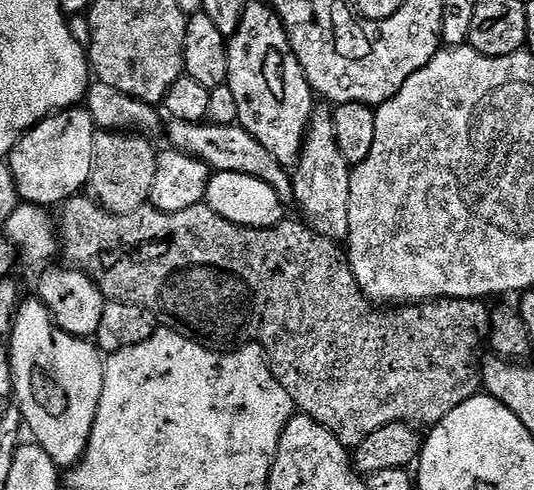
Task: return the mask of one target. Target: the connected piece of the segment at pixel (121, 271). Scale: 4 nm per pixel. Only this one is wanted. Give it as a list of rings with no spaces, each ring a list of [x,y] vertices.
[[[76,196],[62,203],[57,214],[57,238],[61,243],[62,257],[76,270],[84,270],[94,280],[97,288],[101,288],[103,297],[112,302],[128,302],[139,305],[156,315],[164,327],[175,330],[181,336],[193,340],[210,350],[238,350],[240,346],[256,345],[263,349],[267,362],[271,365],[273,376],[289,392],[295,401],[296,411],[307,414],[317,424],[321,424],[341,445],[354,448],[365,440],[365,436],[377,432],[377,428],[385,428],[385,424],[409,422],[419,428],[430,428],[439,422],[457,404],[465,404],[481,390],[481,355],[490,335],[490,314],[488,303],[478,298],[433,298],[429,302],[412,302],[399,304],[394,308],[380,308],[371,299],[363,295],[363,289],[351,271],[351,263],[346,253],[341,252],[340,243],[321,236],[302,221],[284,220],[269,228],[249,228],[241,224],[233,224],[225,220],[225,216],[217,216],[213,208],[205,204],[185,208],[185,212],[161,212],[148,204],[128,214],[110,214],[102,210],[87,196]]]

